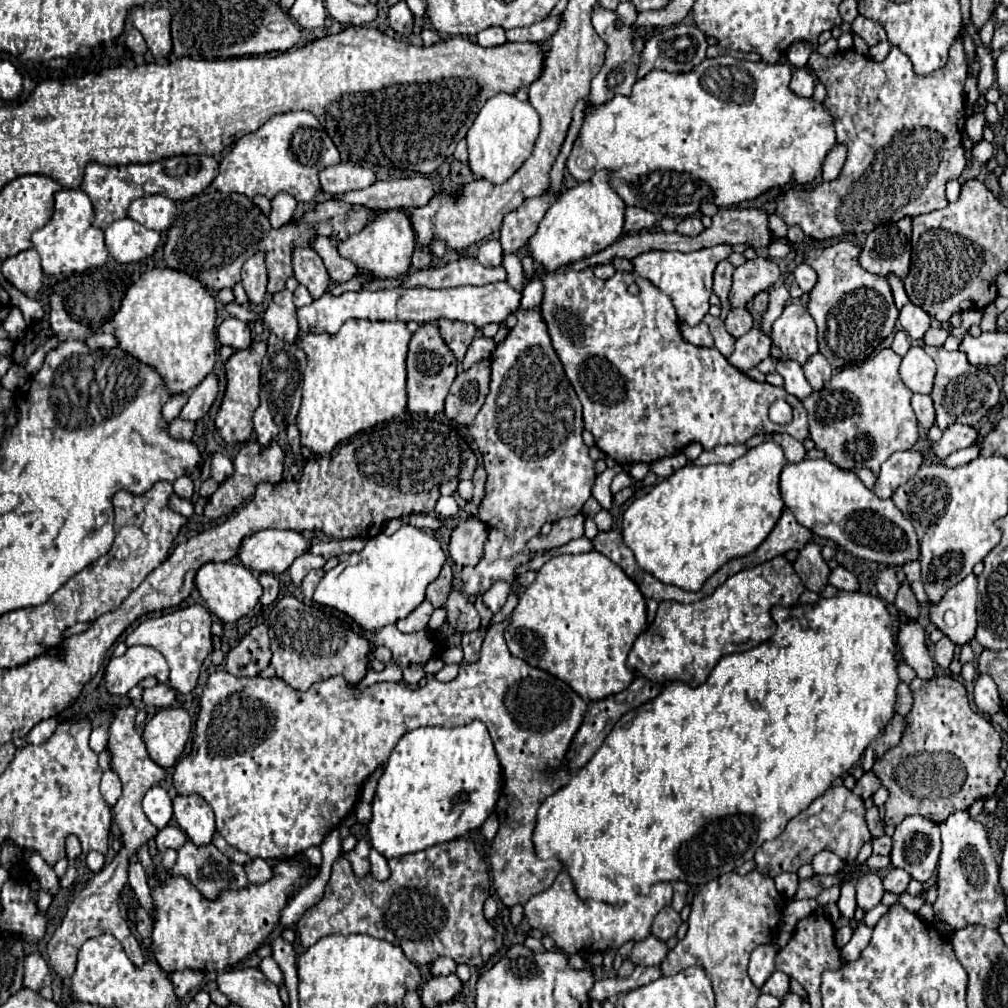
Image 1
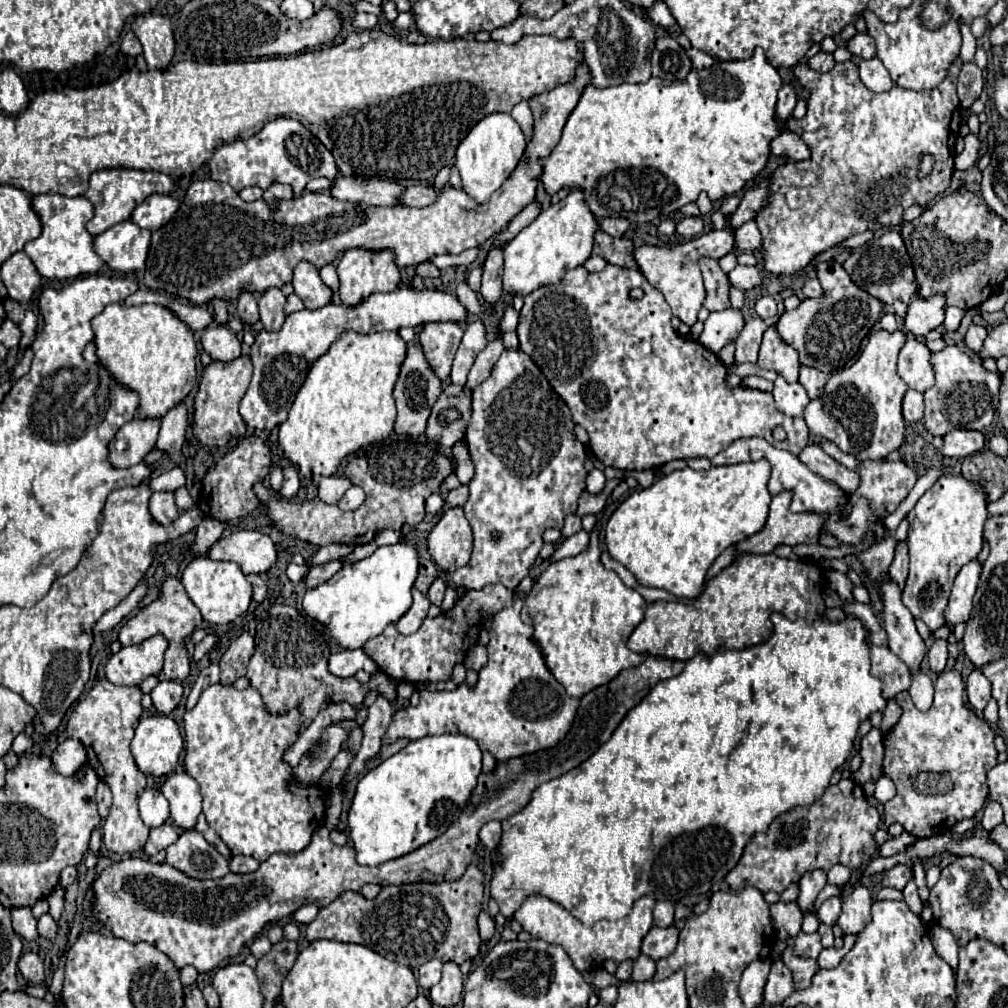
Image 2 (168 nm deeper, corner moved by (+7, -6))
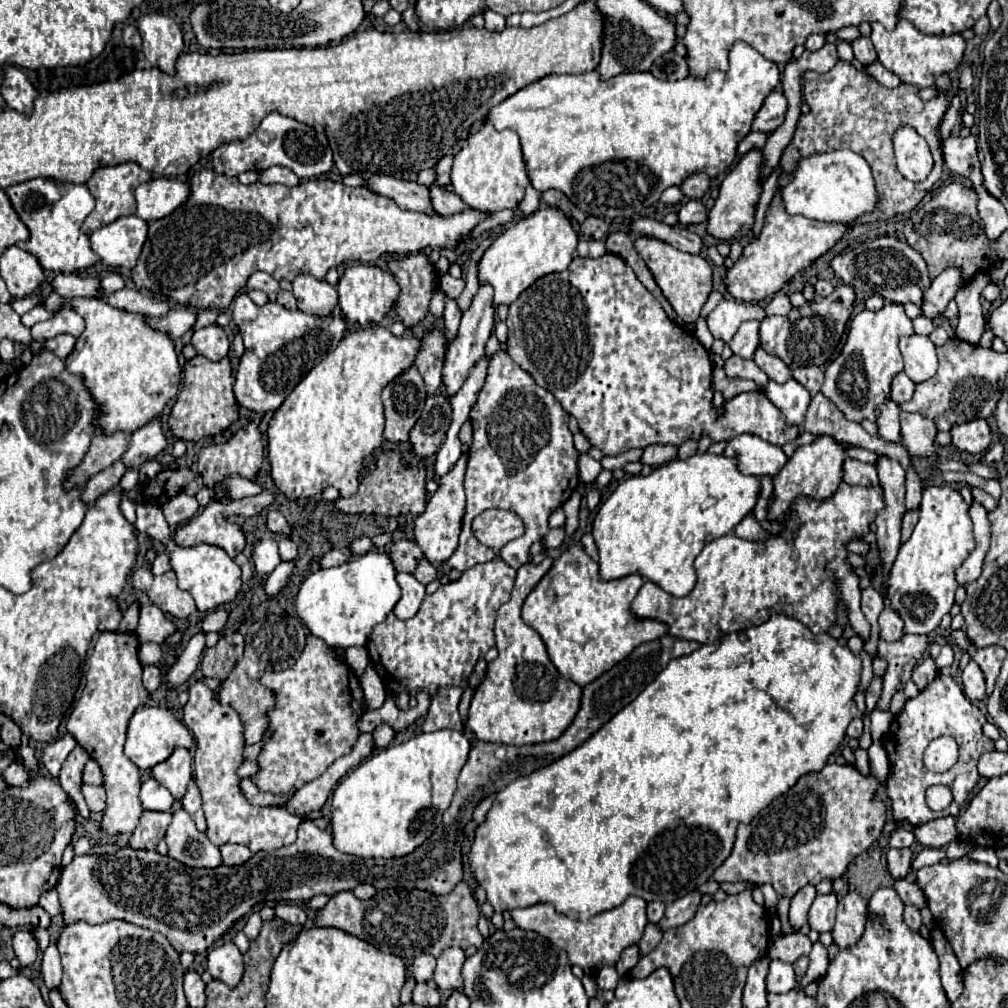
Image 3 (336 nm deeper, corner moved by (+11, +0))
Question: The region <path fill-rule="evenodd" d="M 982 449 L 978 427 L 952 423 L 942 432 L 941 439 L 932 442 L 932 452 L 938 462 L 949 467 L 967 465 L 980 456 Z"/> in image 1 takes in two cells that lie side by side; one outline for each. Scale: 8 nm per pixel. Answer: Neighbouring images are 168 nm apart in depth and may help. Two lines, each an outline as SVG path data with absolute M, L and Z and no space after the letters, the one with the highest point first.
M952 423L942 432L939 441L932 442L932 452L940 462L953 452L972 446L978 438L978 427Z
M981 437L978 438L978 441L973 443L972 446L966 447L966 449L960 449L960 451L953 452L952 455L945 457L940 463L949 467L960 467L962 465L967 465L976 459L977 456L980 456L980 451L982 449Z

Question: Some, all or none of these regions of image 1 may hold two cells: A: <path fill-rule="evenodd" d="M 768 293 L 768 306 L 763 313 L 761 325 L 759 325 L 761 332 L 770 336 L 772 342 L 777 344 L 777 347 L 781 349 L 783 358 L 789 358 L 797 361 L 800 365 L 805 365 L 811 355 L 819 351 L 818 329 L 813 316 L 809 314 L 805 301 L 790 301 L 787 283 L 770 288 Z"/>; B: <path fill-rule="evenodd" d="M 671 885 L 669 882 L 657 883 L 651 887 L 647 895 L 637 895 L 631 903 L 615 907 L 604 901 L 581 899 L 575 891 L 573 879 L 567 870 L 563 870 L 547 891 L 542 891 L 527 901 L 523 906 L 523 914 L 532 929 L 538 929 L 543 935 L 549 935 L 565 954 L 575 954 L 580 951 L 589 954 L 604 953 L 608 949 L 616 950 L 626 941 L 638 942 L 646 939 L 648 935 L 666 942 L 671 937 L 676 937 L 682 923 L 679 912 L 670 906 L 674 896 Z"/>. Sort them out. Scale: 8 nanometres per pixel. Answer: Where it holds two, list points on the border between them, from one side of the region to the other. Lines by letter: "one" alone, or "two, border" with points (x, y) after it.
A: two, border (789, 300), (772, 323), (770, 335)
B: two, border (669, 906), (665, 906), (653, 918), (650, 934)

